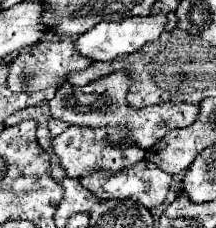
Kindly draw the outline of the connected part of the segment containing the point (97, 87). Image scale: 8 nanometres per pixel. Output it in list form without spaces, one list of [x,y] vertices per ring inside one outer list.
[[[110,73],[106,77],[100,77],[98,81],[92,81],[82,87],[72,87],[72,85],[62,85],[54,99],[50,99],[50,111],[54,119],[62,119],[68,125],[86,125],[86,127],[108,127],[110,131],[110,141],[118,143],[122,139],[120,131],[130,133],[130,141],[142,149],[150,149],[150,145],[158,143],[168,131],[172,129],[182,129],[188,127],[196,121],[200,105],[192,103],[158,103],[158,105],[148,105],[144,109],[132,109],[126,101],[128,95],[128,85],[130,77],[124,73]]]

